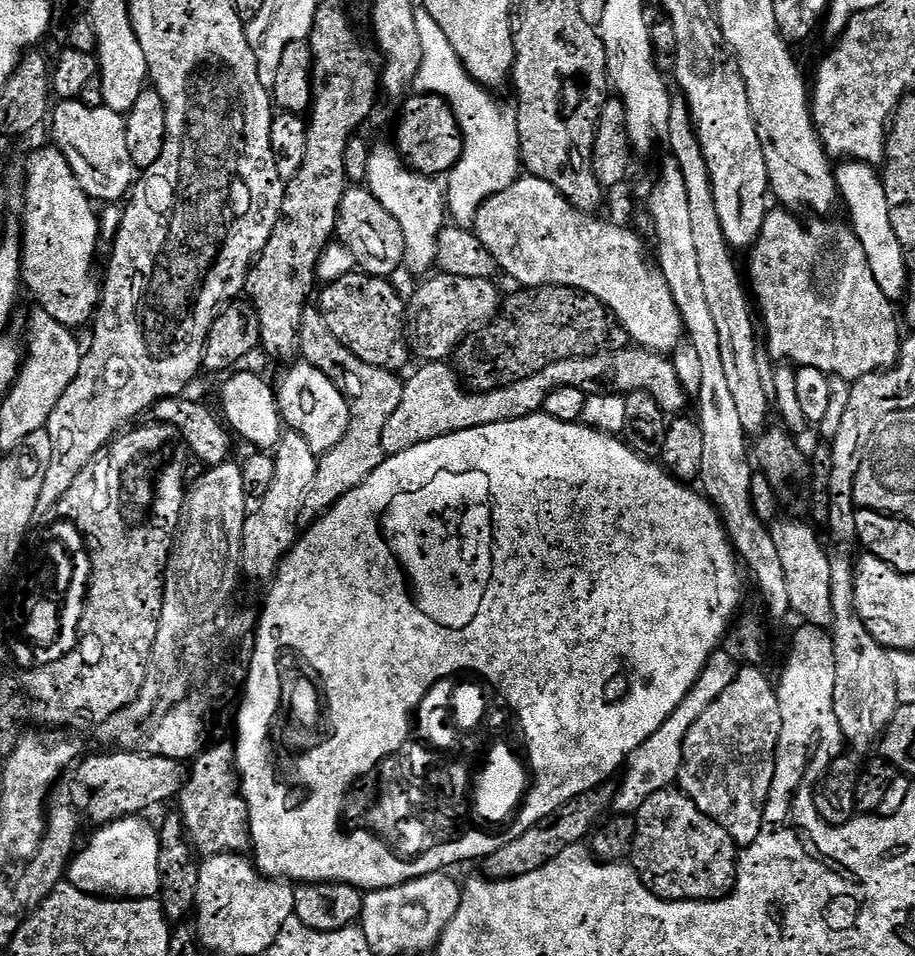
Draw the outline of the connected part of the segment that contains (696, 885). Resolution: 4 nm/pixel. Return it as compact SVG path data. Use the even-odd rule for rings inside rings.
M679 787L650 794L634 813L636 837L630 863L643 884L663 900L723 900L736 886L738 845Z

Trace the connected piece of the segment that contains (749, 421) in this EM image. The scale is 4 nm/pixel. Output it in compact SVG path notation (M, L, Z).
M684 98L673 103L667 137L669 142L672 142L671 157L676 159L682 176L686 178L694 246L698 249L698 270L702 277L706 302L710 305L710 314L714 317L714 326L718 329L718 347L722 349L722 366L726 369L729 389L742 421L742 430L749 434L760 434L769 427L768 411L773 411L774 404L770 399L770 384L766 379L766 372L764 376L763 370L760 369L760 352L756 349L758 324L757 321L756 324L752 321L754 304L750 299L741 265L739 268L732 257L735 256L734 249L726 242L726 234L722 234L722 222L718 222L718 209L714 206L710 170L706 170L706 158L696 126L692 122L690 105Z

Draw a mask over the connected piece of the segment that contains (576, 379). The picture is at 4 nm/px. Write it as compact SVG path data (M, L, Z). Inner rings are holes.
M629 346L617 352L600 352L597 356L587 356L577 360L563 360L546 366L546 370L538 370L538 374L530 374L530 378L522 378L513 384L495 388L489 392L469 390L462 383L455 367L448 362L424 362L421 368L404 380L402 402L398 402L398 410L390 414L390 422L386 422L386 430L382 430L382 446L389 456L402 450L410 450L410 446L418 446L422 442L430 442L439 436L449 436L462 430L474 430L478 426L490 426L494 422L510 422L518 418L535 416L543 409L546 398L556 388L574 386L585 390L611 390L621 394L630 392L645 392L650 394L658 406L662 406L665 414L680 414L690 403L687 390L678 378L678 370L667 355L651 352L649 348Z

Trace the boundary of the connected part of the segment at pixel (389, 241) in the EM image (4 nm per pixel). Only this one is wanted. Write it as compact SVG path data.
M348 186L340 203L340 217L336 220L335 239L345 244L355 257L357 265L370 276L391 277L391 272L401 271L406 254L406 238L398 218L374 198L367 186Z

